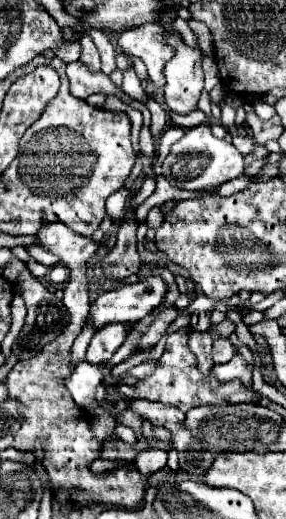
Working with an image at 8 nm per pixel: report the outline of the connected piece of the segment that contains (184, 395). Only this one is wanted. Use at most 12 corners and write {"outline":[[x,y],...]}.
{"outline":[[188,334],[166,340],[138,398],[182,412],[204,404],[256,402],[238,380],[196,370]]}

